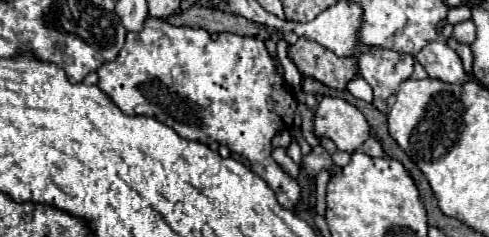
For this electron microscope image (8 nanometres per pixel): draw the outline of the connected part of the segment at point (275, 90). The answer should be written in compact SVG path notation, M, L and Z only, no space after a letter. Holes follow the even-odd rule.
M147 17L145 25L137 33L127 33L125 45L113 61L103 63L97 69L99 89L125 113L125 115L149 115L175 129L177 135L189 141L199 141L209 145L219 141L229 147L231 153L239 153L249 159L253 171L261 175L265 183L275 191L277 201L283 207L293 209L299 201L301 189L273 159L271 159L271 139L279 129L291 127L297 99L291 95L291 89L283 77L283 67L279 57L273 57L261 39L241 37L233 33L221 33L219 39L211 39L205 29L175 27L163 19ZM181 65L185 69L185 83L177 83L173 77L173 67Z

